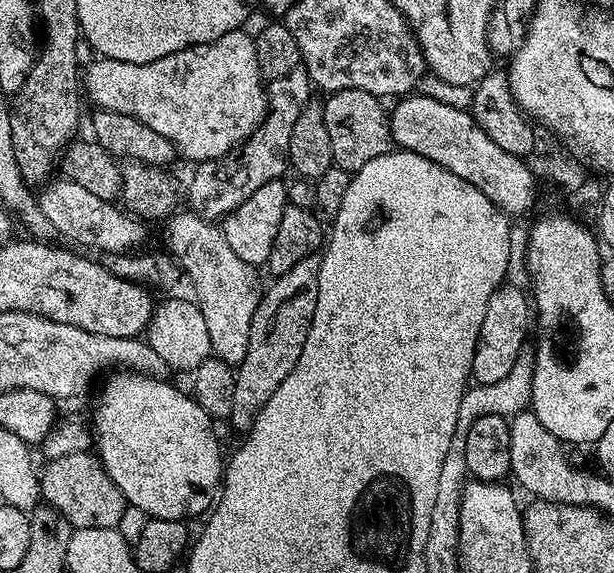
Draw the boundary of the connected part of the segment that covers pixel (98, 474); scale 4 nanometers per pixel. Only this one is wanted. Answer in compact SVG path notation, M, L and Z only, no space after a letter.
M76 450L67 456L50 458L44 464L45 471L41 470L39 474L39 494L60 517L65 518L73 528L116 527L127 503L123 492L115 480L111 480L96 453Z

